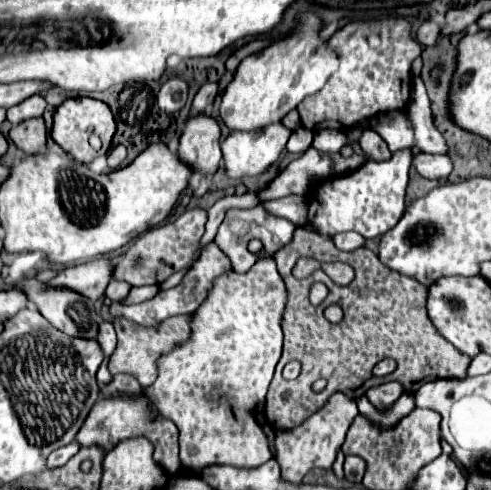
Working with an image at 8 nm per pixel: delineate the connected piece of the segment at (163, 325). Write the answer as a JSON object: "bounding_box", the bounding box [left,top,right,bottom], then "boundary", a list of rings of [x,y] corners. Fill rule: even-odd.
{"bounding_box":[110,315,192,387],"boundary":[[[174,315],[164,321],[160,321],[156,327],[144,327],[134,321],[128,321],[124,317],[114,319],[114,327],[118,333],[118,345],[110,357],[110,373],[138,373],[138,381],[148,387],[158,377],[158,359],[166,353],[170,353],[178,343],[184,343],[186,337],[190,337],[190,321],[192,315]]]}

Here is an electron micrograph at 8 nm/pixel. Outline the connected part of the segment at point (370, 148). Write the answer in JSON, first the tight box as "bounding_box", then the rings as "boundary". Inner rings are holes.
{"bounding_box":[360,131,392,161],"boundary":[[[366,131],[362,137],[360,137],[360,147],[362,151],[372,159],[372,161],[388,161],[392,157],[386,141],[374,133],[374,131]]]}

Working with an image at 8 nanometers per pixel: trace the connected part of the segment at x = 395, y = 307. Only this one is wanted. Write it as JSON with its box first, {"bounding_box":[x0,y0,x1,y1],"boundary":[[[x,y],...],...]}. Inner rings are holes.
{"bounding_box":[266,227,470,429],"boundary":[[[298,227],[290,245],[274,253],[274,261],[288,287],[288,305],[282,323],[284,351],[276,365],[276,373],[266,395],[266,419],[270,427],[292,429],[300,425],[318,407],[322,407],[334,391],[344,391],[350,399],[358,399],[370,387],[388,381],[398,381],[404,385],[406,391],[414,393],[428,379],[436,381],[450,377],[466,377],[470,357],[462,357],[462,353],[458,353],[444,337],[438,337],[438,333],[430,329],[430,321],[426,321],[426,309],[422,309],[422,301],[426,301],[426,287],[406,275],[386,269],[386,265],[382,265],[370,249],[360,247],[356,251],[346,253],[336,249],[336,245],[326,237]],[[300,255],[310,255],[318,261],[348,263],[356,271],[356,277],[350,285],[336,285],[322,269],[318,269],[306,279],[296,279],[292,275],[292,267]],[[314,281],[322,281],[328,287],[326,299],[316,307],[308,299],[308,291]],[[330,303],[340,303],[344,307],[344,319],[336,325],[322,317],[324,307],[328,307]],[[386,357],[394,359],[398,367],[394,373],[386,375],[384,379],[378,379],[372,375],[372,369],[378,361]],[[292,359],[302,363],[302,373],[296,381],[286,381],[282,377],[282,369]],[[316,379],[328,381],[328,387],[322,393],[312,391],[312,383]],[[286,391],[290,393],[288,399],[282,397],[282,393]]]}

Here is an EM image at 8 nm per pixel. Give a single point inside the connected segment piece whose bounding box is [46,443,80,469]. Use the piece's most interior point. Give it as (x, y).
(58, 458)

